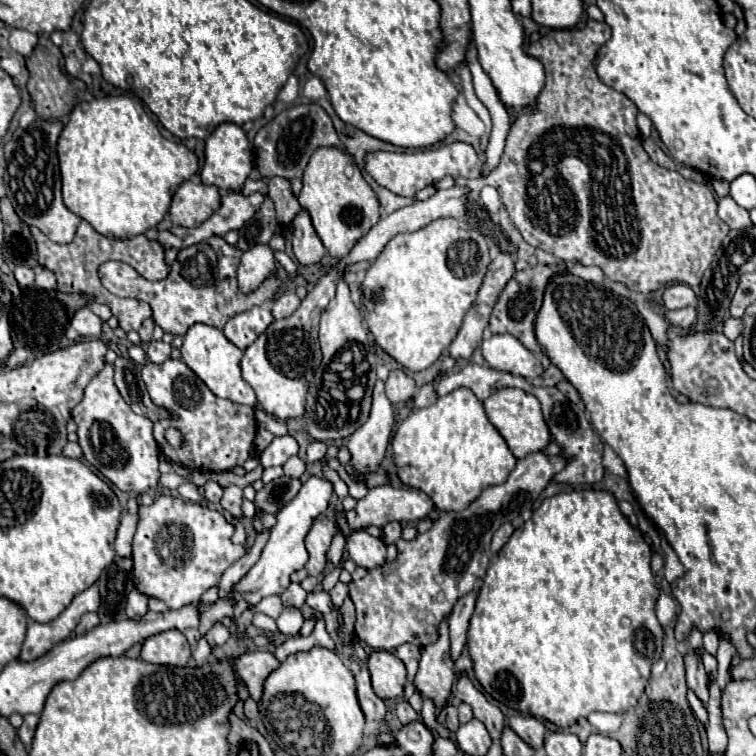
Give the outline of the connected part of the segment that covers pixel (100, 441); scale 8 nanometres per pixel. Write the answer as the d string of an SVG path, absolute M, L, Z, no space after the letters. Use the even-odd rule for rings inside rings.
M105 366L85 388L85 398L73 408L77 424L79 446L83 458L95 466L119 490L129 494L143 494L159 484L159 456L153 438L153 422L147 416L137 416L121 398L113 382L113 366Z

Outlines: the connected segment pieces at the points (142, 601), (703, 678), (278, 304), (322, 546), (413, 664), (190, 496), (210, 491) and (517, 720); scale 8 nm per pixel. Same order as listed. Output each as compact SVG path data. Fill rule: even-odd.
M133 588L133 592L129 592L127 596L127 616L137 620L145 616L145 612L147 612L147 596L137 592L137 588Z
M689 650L685 656L685 666L687 666L687 688L695 692L695 696L703 702L703 706L709 700L709 680L701 662L701 656L695 650Z
M293 290L283 292L283 294L275 300L275 306L273 306L273 318L275 318L275 320L281 320L281 318L291 316L291 314L299 308L299 304L301 304L301 300L299 300L299 296L297 296Z
M317 518L313 522L313 528L305 538L305 546L309 552L309 562L305 564L305 570L309 576L319 576L325 570L327 550L335 534L337 534L337 526L331 520Z
M401 644L395 650L395 656L399 660L403 660L403 664L407 668L407 682L413 682L417 668L419 668L419 660L421 660L421 648L415 644Z
M185 482L185 484L181 484L181 486L177 488L177 492L179 492L179 496L183 496L185 500L191 500L191 502L201 502L199 490L197 490L197 486L195 486L193 482Z
M209 480L203 488L205 488L205 498L207 498L209 502L213 502L215 506L219 506L219 500L221 500L221 496L223 496L223 488L221 488L217 482L213 482L213 480Z
M515 716L509 720L509 726L517 732L519 738L523 738L531 748L541 748L545 744L545 734L547 728L541 720L533 716Z

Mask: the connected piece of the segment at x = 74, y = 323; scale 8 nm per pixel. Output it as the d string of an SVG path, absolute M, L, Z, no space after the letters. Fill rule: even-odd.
M89 306L81 308L75 312L69 328L67 328L67 338L69 340L83 340L83 338L97 338L101 334L101 318L91 312Z

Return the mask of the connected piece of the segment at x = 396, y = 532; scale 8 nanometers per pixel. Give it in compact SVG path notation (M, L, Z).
M389 522L387 526L385 526L385 544L393 544L397 538L401 538L401 522Z

